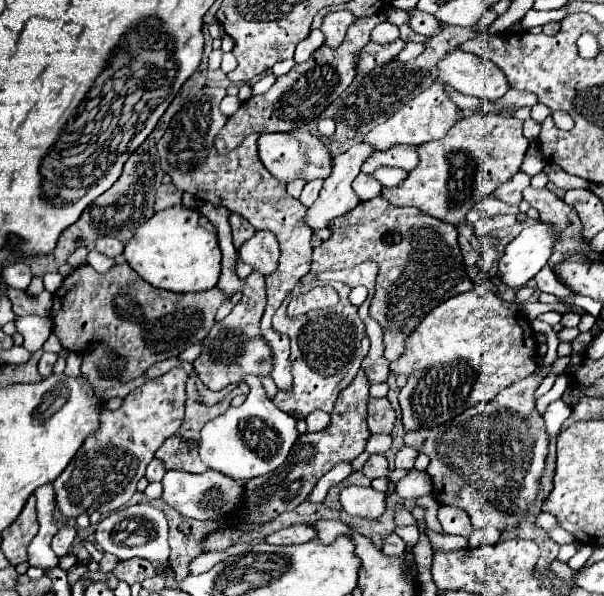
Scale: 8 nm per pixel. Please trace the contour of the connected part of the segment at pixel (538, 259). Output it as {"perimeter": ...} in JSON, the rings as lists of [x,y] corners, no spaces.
{"perimeter":[[[534,222],[506,246],[506,252],[498,262],[498,280],[510,288],[522,288],[546,266],[554,244],[556,236],[550,226]]]}

